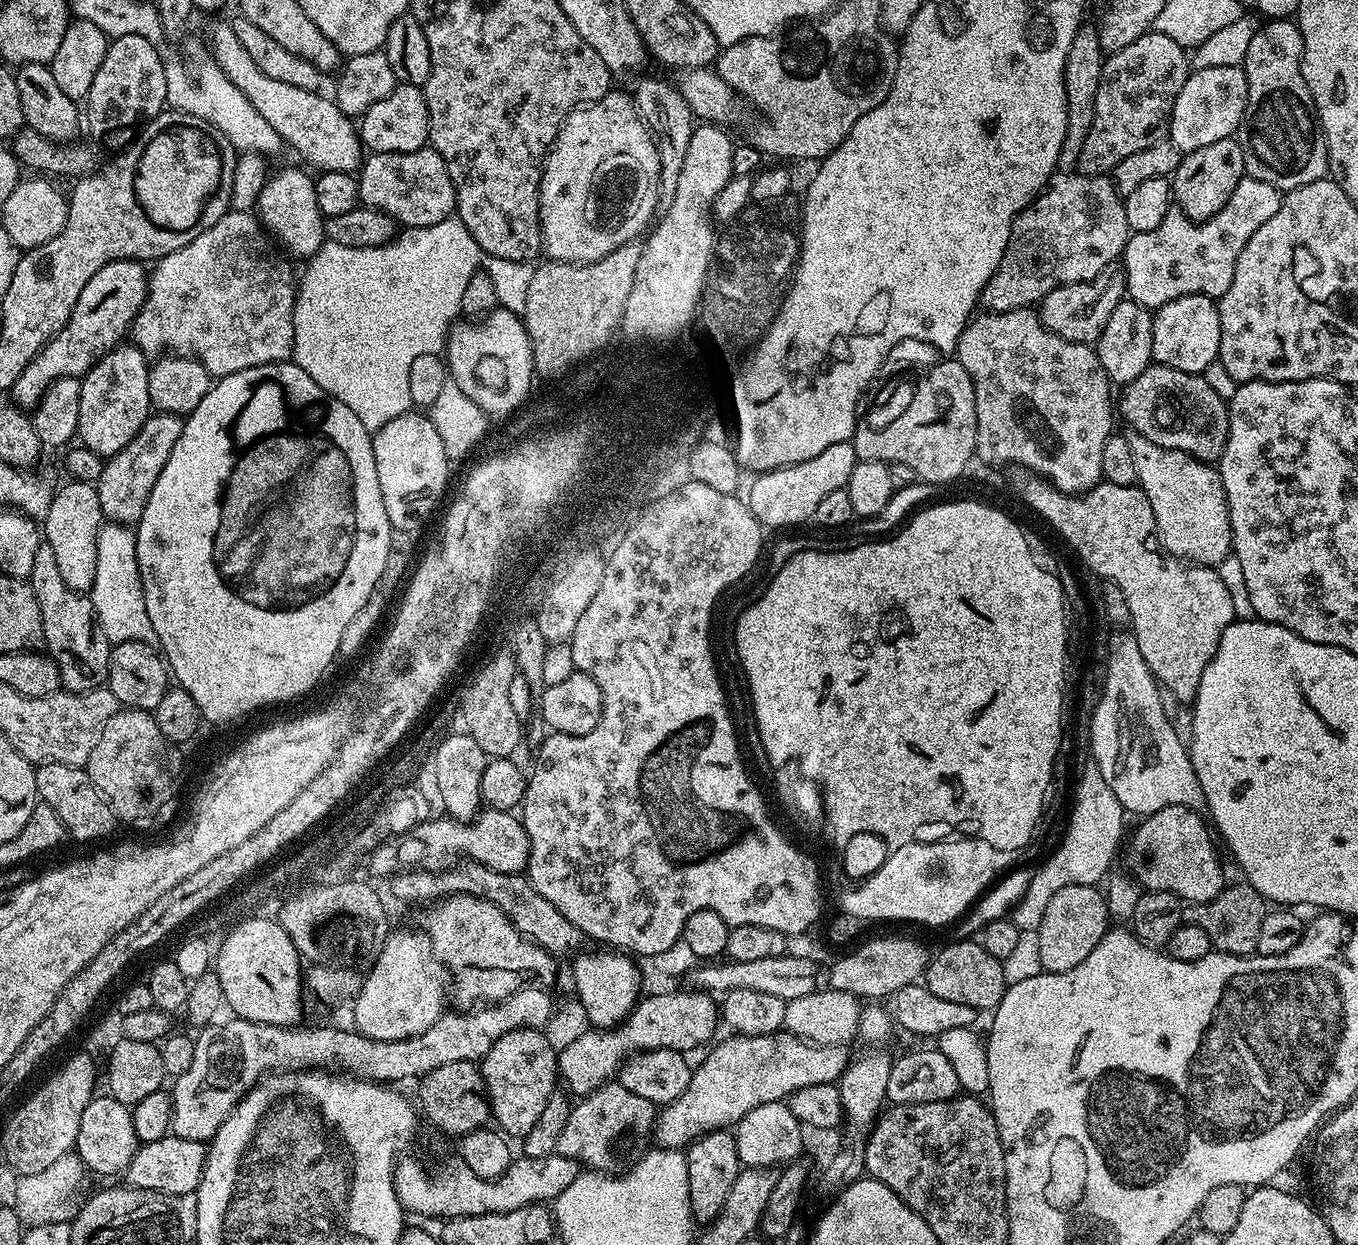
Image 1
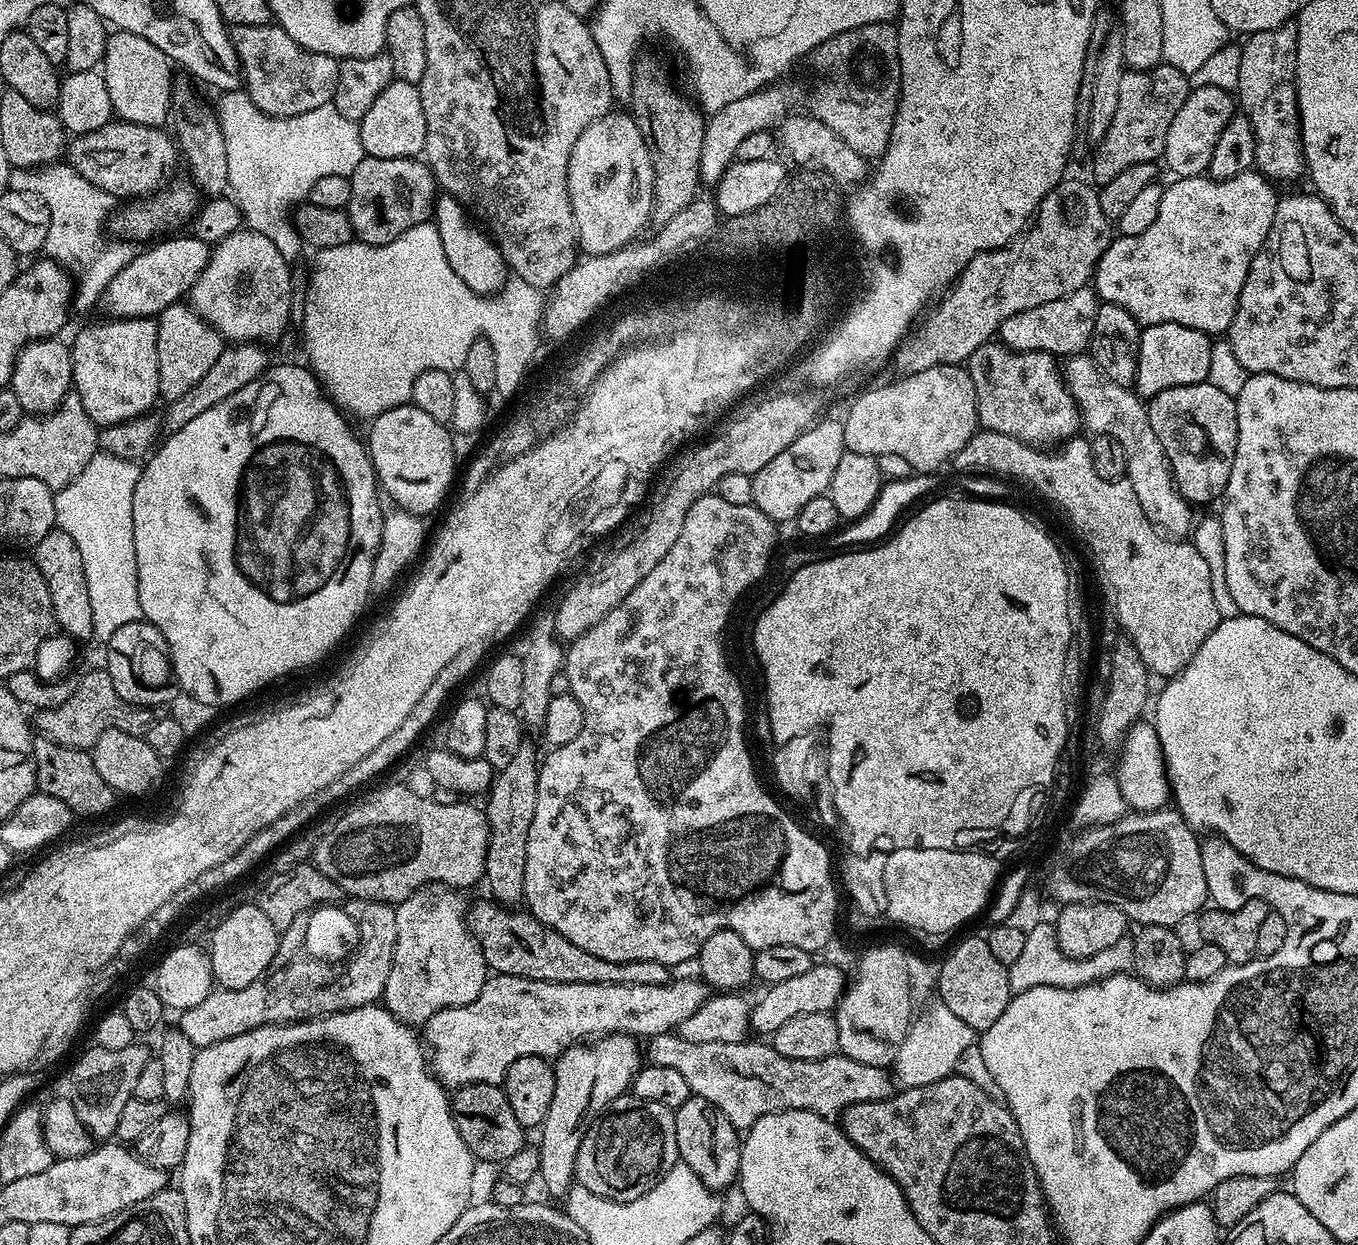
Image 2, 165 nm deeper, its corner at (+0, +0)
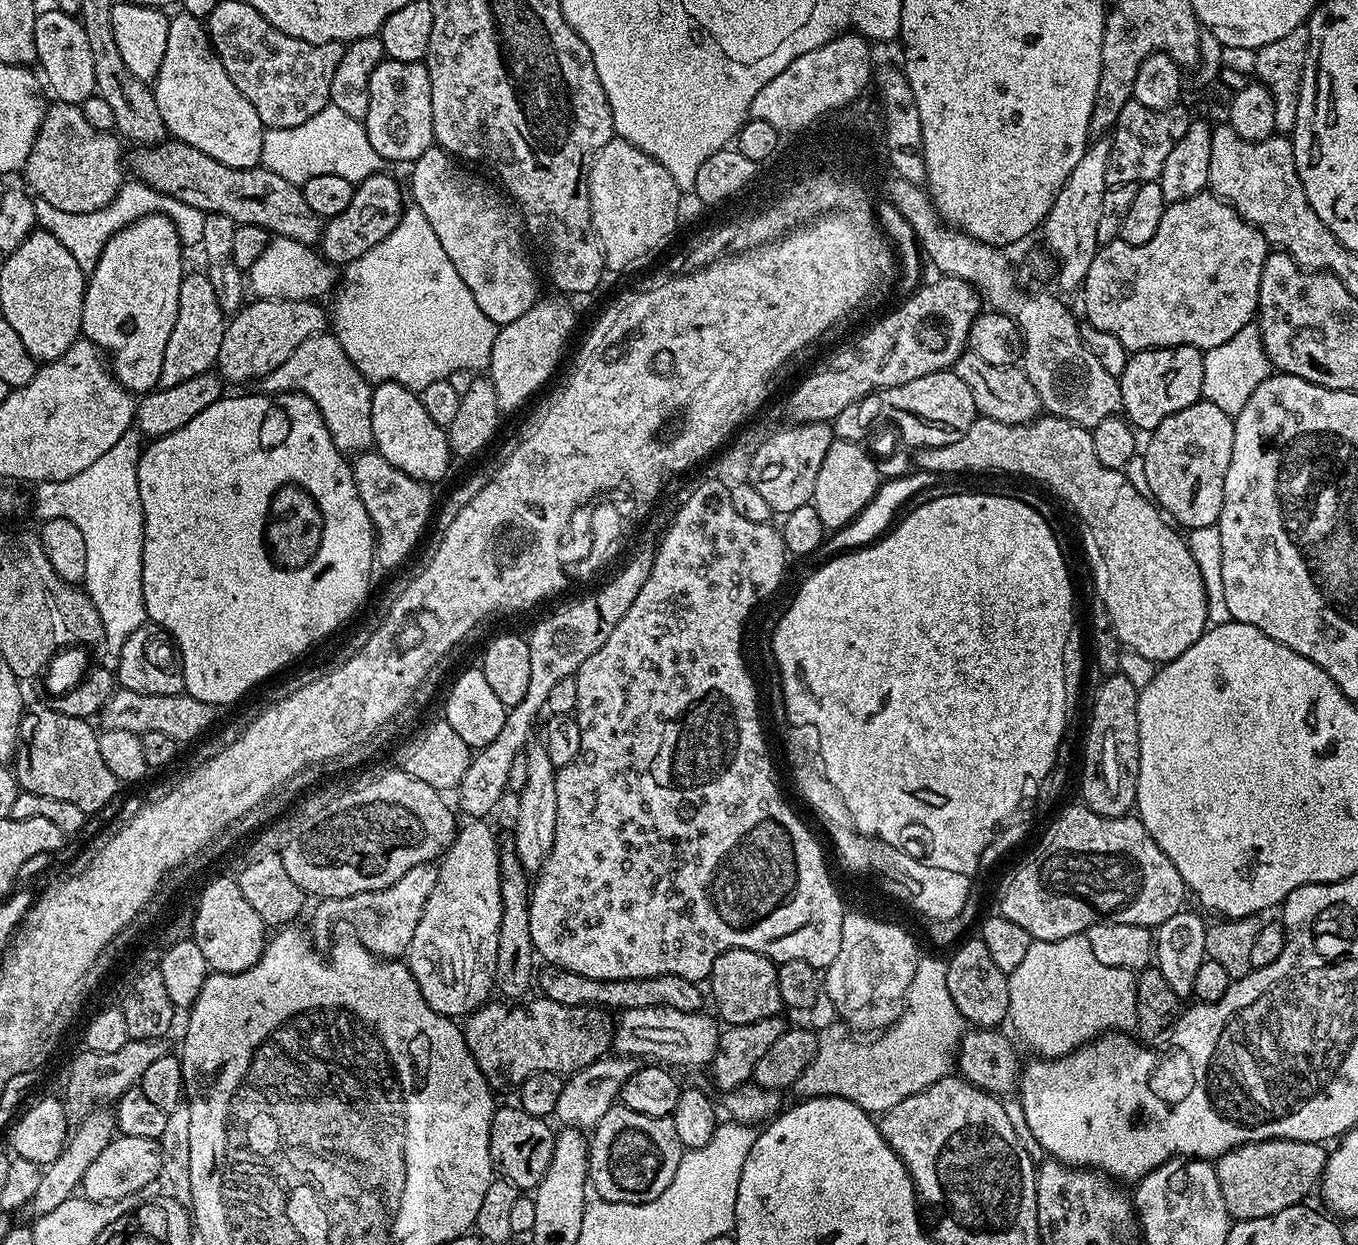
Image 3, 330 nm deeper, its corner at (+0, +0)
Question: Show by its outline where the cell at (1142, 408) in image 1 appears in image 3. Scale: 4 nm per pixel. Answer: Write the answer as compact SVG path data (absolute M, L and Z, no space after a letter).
M1201 398L1198 402L1194 402L1194 406L1186 406L1186 410L1170 414L1170 418L1162 418L1160 425L1151 429L1149 436L1152 437L1148 440L1148 449L1143 449L1142 452L1147 495L1155 501L1161 513L1175 521L1181 529L1201 528L1219 521L1222 514L1222 498L1226 490L1226 470L1230 470L1230 454L1234 450L1232 422L1233 417L1218 410L1214 402Z

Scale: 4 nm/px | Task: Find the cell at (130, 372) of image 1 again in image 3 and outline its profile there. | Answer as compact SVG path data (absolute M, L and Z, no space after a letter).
M147 216L126 225L109 238L87 277L80 319L83 339L94 342L97 348L107 353L112 375L130 393L147 394L160 383L162 354L166 354L170 330L174 330L174 318L178 318L178 290L186 275L180 251L180 235L174 222L165 216Z

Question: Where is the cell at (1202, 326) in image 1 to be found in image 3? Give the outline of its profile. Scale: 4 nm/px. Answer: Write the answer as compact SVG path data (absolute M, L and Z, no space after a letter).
M1194 346L1151 348L1131 353L1126 370L1122 370L1118 377L1120 406L1128 423L1136 430L1151 430L1160 425L1162 418L1170 418L1170 414L1178 414L1178 410L1194 406L1194 402L1201 400L1204 395L1203 369L1204 352Z

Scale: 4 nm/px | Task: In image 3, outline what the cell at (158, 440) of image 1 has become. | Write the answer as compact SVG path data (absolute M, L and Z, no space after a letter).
M259 298L245 303L244 307L235 313L224 326L222 350L218 350L218 358L216 359L216 368L221 377L229 385L248 384L251 380L255 380L255 382L263 380L264 376L281 366L282 362L290 354L293 354L302 342L311 336L323 333L329 327L330 316L325 305L324 308L322 305L323 303L315 300L261 300Z

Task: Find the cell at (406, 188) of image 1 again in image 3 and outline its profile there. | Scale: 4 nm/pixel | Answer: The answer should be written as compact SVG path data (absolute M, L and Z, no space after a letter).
M381 170L366 178L362 183L355 185L354 198L350 198L350 206L342 210L342 214L331 217L325 223L324 236L318 245L324 259L337 266L349 264L357 260L366 250L378 246L394 226L402 218L406 207L406 196L400 193L400 184L392 176L387 176L387 171Z

